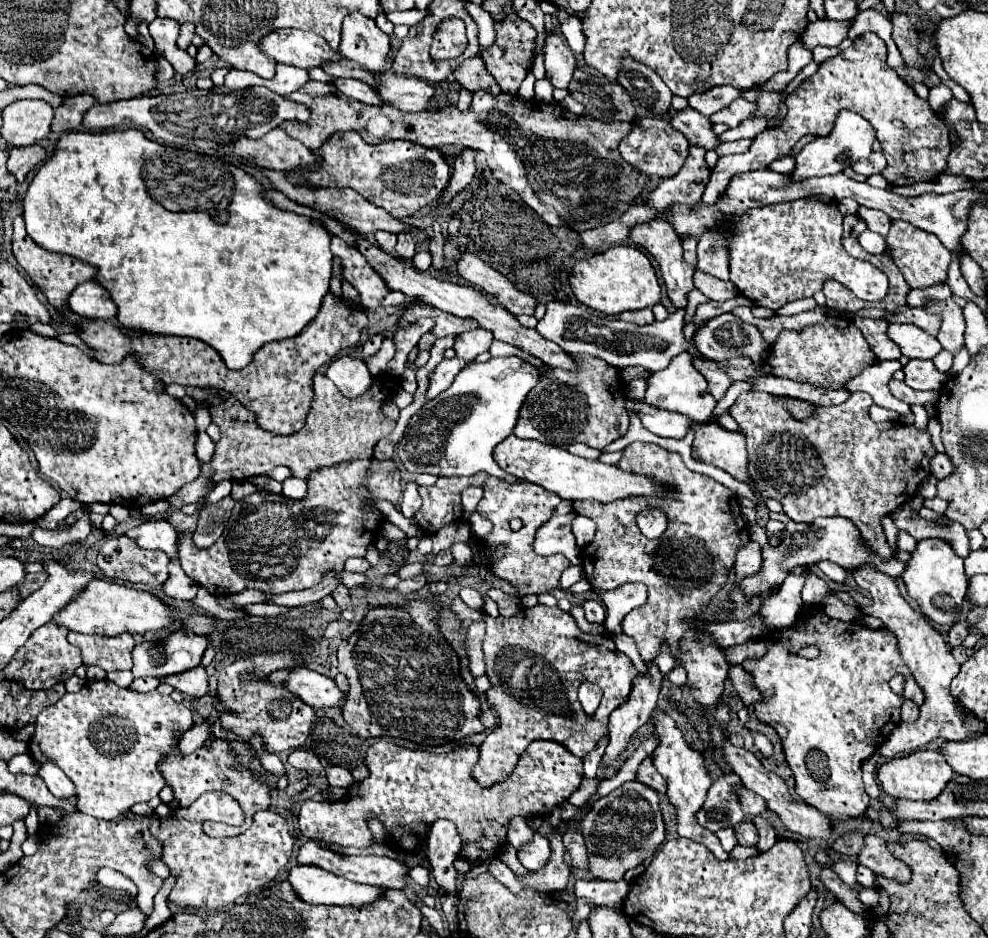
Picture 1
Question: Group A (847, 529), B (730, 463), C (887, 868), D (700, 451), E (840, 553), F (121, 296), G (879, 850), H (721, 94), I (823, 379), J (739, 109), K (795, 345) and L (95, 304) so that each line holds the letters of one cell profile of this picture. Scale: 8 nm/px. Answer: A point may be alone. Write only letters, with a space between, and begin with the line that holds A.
A E
B D
C G
F
H
I K
J
L

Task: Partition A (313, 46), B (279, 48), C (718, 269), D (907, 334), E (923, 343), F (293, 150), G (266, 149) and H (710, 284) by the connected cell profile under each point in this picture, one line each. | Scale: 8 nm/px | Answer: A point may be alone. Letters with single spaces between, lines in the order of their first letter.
A B
C
D E
F G
H

